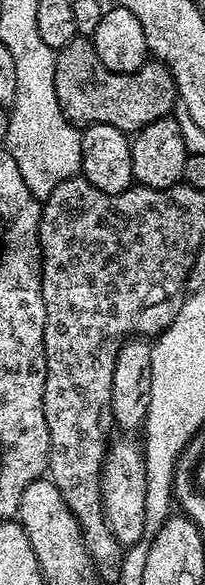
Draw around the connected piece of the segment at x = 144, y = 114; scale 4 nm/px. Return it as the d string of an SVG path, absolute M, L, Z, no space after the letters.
M79 35L70 39L66 47L56 50L54 95L58 95L58 107L62 107L66 119L73 125L109 125L129 135L169 116L178 105L176 81L171 71L159 61L149 59L133 73L115 73L98 59L98 51L91 40Z

